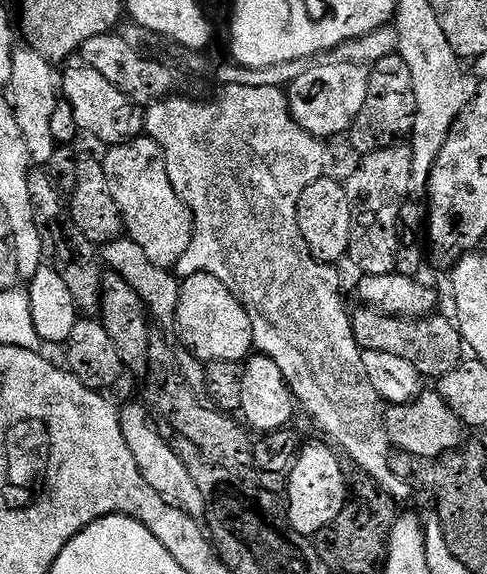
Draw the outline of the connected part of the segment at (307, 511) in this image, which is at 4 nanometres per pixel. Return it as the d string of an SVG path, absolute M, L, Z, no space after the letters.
M318 441L311 445L303 444L298 450L295 465L288 472L290 482L286 481L284 485L284 504L290 525L297 533L308 538L313 538L314 533L321 529L322 532L329 530L330 524L336 515L340 515L348 500L346 473L338 462L339 454L329 444L326 445L321 445Z

